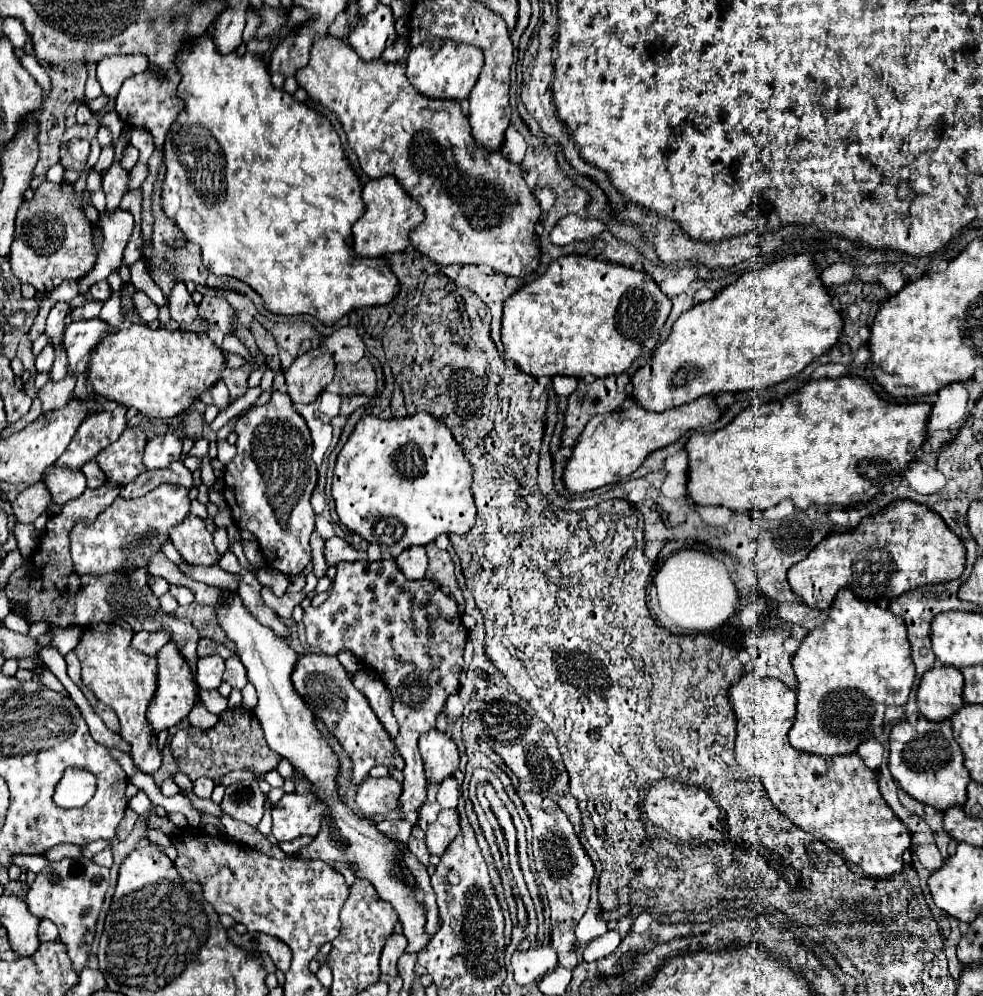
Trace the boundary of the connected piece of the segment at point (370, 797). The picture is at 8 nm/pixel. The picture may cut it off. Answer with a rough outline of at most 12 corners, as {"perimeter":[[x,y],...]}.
{"perimeter":[[391,775],[367,777],[357,809],[383,815],[397,807],[403,785]]}

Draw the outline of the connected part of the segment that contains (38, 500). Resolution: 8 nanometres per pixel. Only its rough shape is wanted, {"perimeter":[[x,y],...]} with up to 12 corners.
{"perimeter":[[43,481],[11,501],[17,521],[33,523],[51,503]]}

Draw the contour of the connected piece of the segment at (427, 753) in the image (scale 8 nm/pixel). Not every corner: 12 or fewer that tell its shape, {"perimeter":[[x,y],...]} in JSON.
{"perimeter":[[443,731],[419,739],[429,783],[459,765],[457,745]]}

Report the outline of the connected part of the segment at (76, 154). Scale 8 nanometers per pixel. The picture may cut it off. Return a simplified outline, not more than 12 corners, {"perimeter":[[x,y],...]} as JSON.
{"perimeter":[[67,143],[73,159],[87,161],[89,143]]}

